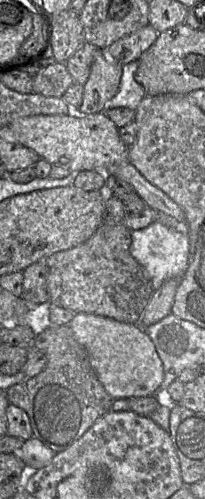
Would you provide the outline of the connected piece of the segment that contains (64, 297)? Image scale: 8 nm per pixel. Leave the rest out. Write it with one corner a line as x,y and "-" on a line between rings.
103,223
82,244
46,257
49,301
74,313
141,325
142,315
154,290
144,269
130,253
131,233
124,224

